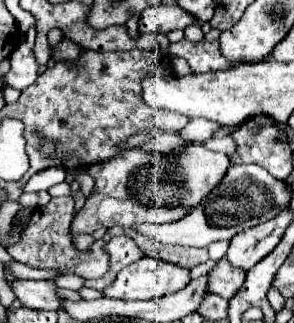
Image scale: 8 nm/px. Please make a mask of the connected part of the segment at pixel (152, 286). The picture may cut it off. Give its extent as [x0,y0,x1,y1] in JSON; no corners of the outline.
[104,258,190,300]

